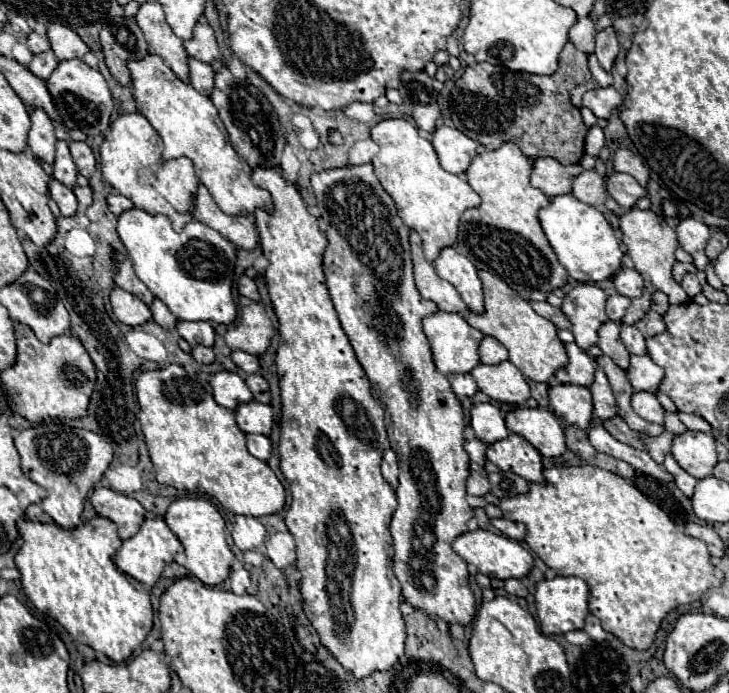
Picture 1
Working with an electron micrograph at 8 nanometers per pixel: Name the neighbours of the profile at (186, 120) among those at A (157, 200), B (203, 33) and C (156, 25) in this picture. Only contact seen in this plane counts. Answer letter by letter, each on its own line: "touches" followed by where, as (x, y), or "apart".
A: touches (162, 148)
B: touches (199, 60)
C: touches (173, 70)

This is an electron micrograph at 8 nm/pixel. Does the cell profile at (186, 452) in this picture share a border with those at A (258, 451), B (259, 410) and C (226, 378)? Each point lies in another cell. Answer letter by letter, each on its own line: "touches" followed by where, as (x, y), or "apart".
A: touches (250, 452)
B: touches (237, 424)
C: touches (215, 399)

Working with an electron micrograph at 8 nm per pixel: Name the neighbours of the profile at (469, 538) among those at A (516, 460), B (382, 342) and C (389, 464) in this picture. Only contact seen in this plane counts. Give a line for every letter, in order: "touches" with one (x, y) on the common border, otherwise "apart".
A: apart
B: touches (457, 553)
C: apart

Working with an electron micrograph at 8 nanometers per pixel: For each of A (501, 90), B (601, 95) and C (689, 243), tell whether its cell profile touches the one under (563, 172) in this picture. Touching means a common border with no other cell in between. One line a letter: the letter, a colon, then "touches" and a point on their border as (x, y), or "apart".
A: touches (556, 160)
B: apart
C: apart

